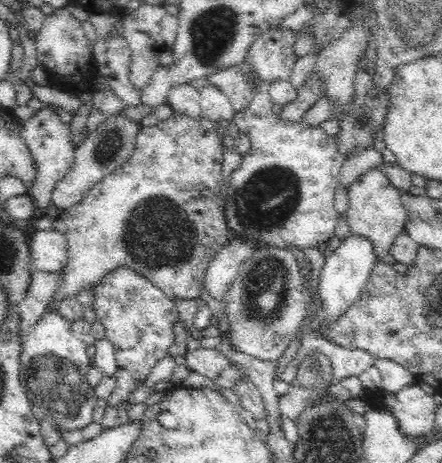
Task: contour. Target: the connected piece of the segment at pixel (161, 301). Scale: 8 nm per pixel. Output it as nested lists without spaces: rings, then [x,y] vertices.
[[[129,266],[115,267],[97,283],[92,308],[96,318],[103,321],[107,339],[115,346],[117,387],[106,400],[112,407],[119,407],[158,361],[167,356],[174,342],[175,322],[181,318],[176,305],[139,271]]]

